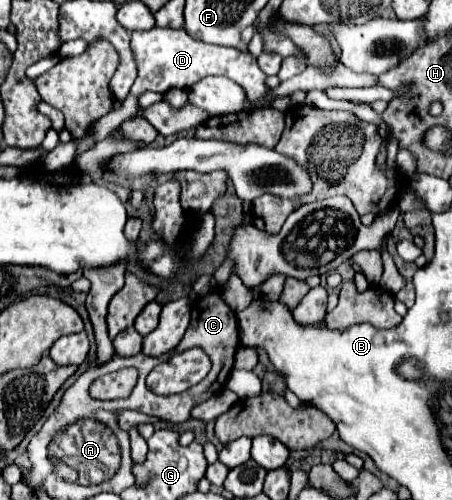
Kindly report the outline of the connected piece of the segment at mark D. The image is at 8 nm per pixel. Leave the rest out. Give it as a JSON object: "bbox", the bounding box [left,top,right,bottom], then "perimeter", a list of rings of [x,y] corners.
{"bbox":[91,26,276,143],"perimeter":[[[156,26],[146,32],[132,32],[132,50],[134,50],[136,66],[138,66],[138,78],[132,84],[122,106],[92,124],[91,134],[96,143],[105,139],[122,122],[139,112],[138,96],[144,94],[146,90],[164,94],[170,88],[188,88],[204,76],[226,76],[226,78],[234,80],[238,86],[242,86],[246,98],[250,102],[254,102],[258,108],[272,106],[272,102],[276,100],[276,98],[268,96],[270,88],[266,86],[266,74],[262,74],[262,70],[258,68],[256,58],[252,54],[244,54],[244,52],[228,48],[228,46],[216,46],[216,44],[206,44],[206,42],[194,40],[186,34],[184,28],[174,30],[174,28],[158,28]]]}

